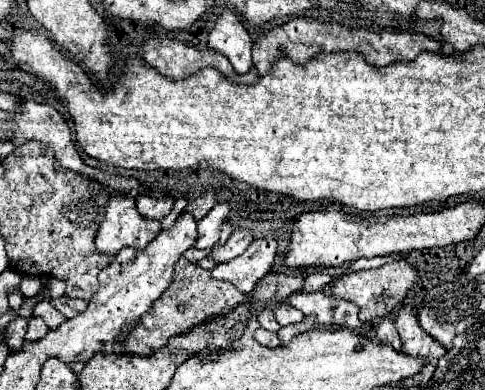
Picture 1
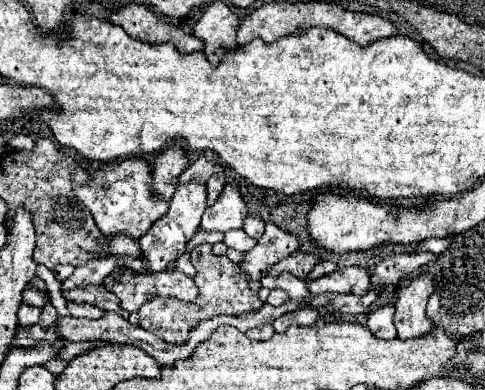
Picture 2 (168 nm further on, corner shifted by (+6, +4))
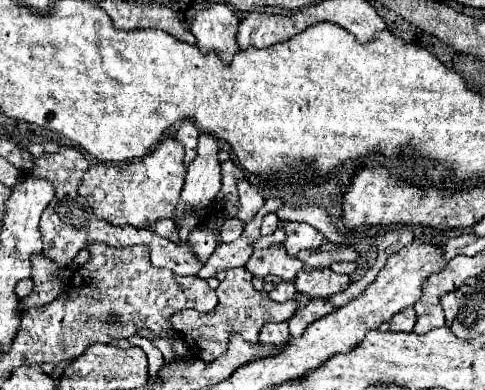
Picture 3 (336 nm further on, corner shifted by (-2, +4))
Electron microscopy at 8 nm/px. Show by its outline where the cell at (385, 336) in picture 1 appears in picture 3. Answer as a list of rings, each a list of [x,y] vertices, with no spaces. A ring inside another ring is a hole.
[[[410,306],[410,308],[406,308],[406,310],[398,312],[392,320],[384,322],[384,324],[380,326],[380,330],[382,330],[382,332],[412,332],[414,322],[416,322],[416,312],[414,312],[414,308]]]

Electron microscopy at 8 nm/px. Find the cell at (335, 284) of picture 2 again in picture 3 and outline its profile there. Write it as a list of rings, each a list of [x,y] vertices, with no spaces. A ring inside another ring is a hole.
[[[330,268],[318,270],[318,272],[308,272],[302,270],[296,276],[296,290],[306,292],[310,298],[328,298],[336,292],[342,292],[350,286],[350,276],[348,274],[336,274]]]

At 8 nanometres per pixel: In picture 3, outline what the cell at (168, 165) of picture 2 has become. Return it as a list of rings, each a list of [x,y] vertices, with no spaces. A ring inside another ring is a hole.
[[[182,122],[176,132],[176,140],[184,146],[184,164],[188,166],[196,158],[196,144],[198,144],[200,130],[192,122]]]

